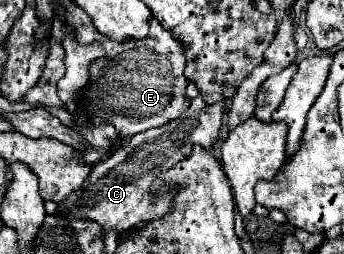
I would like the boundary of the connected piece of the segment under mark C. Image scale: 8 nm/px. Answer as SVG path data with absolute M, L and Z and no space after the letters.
M198 96L190 102L188 110L180 114L180 118L124 140L122 148L118 148L112 156L92 168L88 180L84 180L84 184L76 192L72 192L72 196L58 202L56 214L70 220L94 220L100 224L100 228L104 228L104 232L116 230L118 234L138 226L140 222L150 222L164 216L164 212L168 212L170 208L172 192L164 192L156 202L152 202L148 190L154 176L172 168L176 160L184 160L192 152L194 144L212 148L222 128L224 106L224 102L208 106L202 96Z

